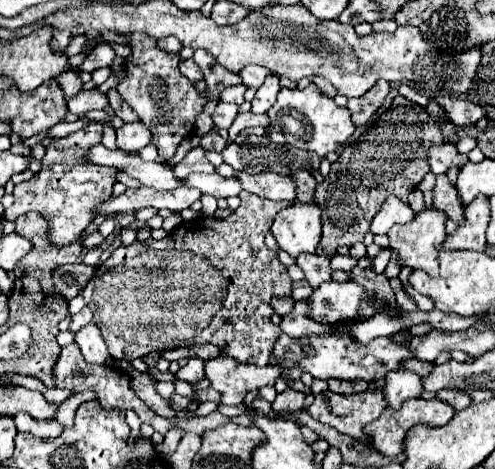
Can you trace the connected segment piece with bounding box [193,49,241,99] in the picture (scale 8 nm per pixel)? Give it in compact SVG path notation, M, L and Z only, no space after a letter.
M195 49L193 55L195 63L201 67L203 75L205 75L205 83L207 83L207 97L209 99L217 99L219 93L223 89L227 89L229 85L239 85L241 77L225 67L221 67L215 57L211 53L207 53L205 49Z

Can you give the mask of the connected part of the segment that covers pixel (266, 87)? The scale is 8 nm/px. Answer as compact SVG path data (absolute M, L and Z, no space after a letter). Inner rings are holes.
M269 75L265 79L265 83L257 89L255 99L251 101L251 111L253 113L267 113L273 107L279 89L281 89L279 87L279 77L277 75Z

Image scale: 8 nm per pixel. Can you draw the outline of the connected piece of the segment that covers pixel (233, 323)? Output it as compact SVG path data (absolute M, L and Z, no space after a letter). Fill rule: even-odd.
M245 190L241 191L239 198L241 204L237 211L231 217L221 219L221 229L227 233L219 233L219 219L199 217L181 223L161 241L147 239L143 243L135 241L131 245L121 245L107 261L97 267L93 279L87 283L81 295L87 299L89 309L93 311L93 323L101 329L113 359L133 361L153 351L161 353L177 347L191 347L195 343L213 343L225 355L241 363L269 363L273 345L281 335L281 329L271 323L271 299L277 295L289 295L291 279L277 253L265 245L265 235L269 233L275 215L289 207L289 203L269 201ZM175 283L185 285L189 289L187 295L175 295ZM191 283L195 287L195 307L191 307ZM201 283L225 283L225 291L205 291L209 297L203 297L203 291L199 289Z

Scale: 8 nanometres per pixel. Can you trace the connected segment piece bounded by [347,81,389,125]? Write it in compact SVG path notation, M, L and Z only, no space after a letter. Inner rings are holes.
M381 81L375 87L371 87L363 97L349 99L347 109L351 111L351 121L355 125L365 125L377 113L377 109L383 105L387 93L389 93L389 83Z

